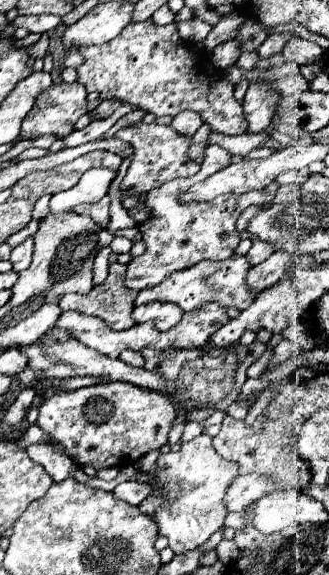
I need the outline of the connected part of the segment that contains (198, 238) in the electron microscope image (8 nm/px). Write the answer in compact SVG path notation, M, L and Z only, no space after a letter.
M209 145L205 150L201 169L194 176L167 181L159 189L153 189L153 191L147 193L145 203L147 203L147 207L151 207L153 219L139 225L147 249L141 257L133 259L127 265L125 287L135 287L137 291L141 291L143 285L159 285L165 277L169 277L177 269L191 267L193 263L199 263L203 259L227 259L227 257L233 255L233 249L241 241L239 233L235 229L237 217L249 205L271 203L275 191L279 189L277 183L267 185L263 191L249 191L245 195L223 193L209 203L191 203L191 205L179 203L179 197L182 193L185 193L197 181L200 182L200 180L204 180L230 165L232 156L219 145Z

